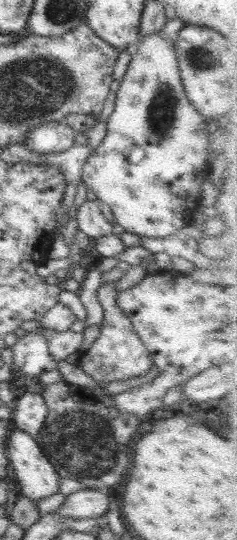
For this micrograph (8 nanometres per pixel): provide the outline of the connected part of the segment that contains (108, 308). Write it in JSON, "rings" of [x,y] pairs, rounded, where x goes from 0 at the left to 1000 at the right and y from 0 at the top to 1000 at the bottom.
{"rings":[[[439,522],[409,535],[409,550],[435,569],[435,593],[422,622],[388,635],[371,650],[346,654],[329,676],[414,709],[473,709],[473,706],[540,706],[565,698],[595,698],[624,691],[646,678],[629,650],[570,615],[540,585],[494,567],[494,539],[477,524]]]}

